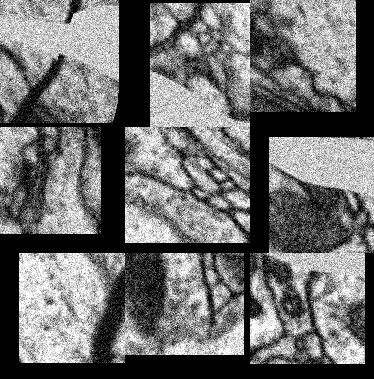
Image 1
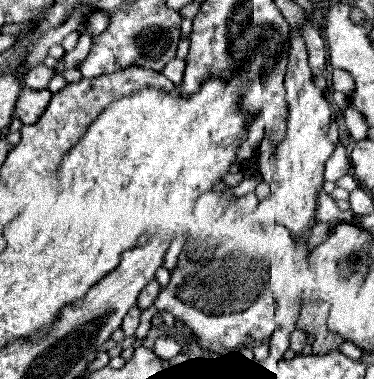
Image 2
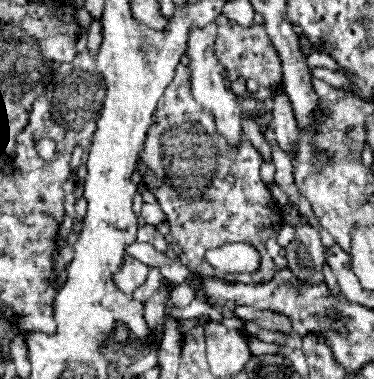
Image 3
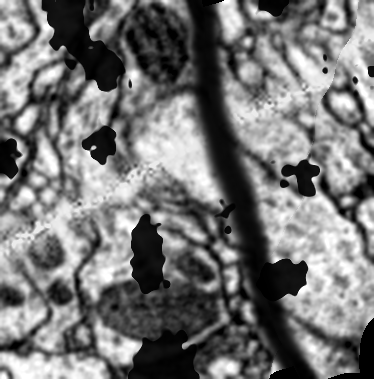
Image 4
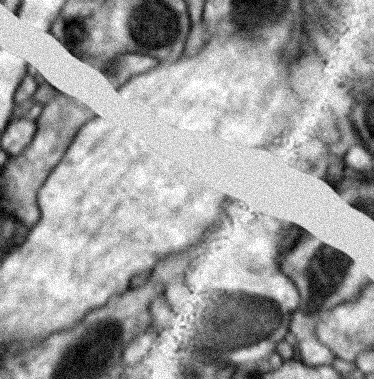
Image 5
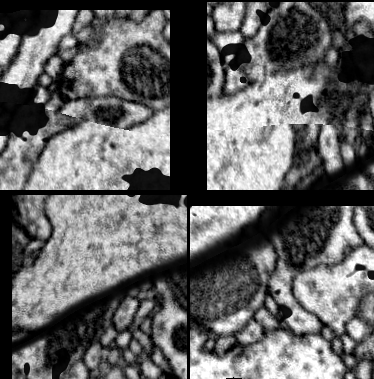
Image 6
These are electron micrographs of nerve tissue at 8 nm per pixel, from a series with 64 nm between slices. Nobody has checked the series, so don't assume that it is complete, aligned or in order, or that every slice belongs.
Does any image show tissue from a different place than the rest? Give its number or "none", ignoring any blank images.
3

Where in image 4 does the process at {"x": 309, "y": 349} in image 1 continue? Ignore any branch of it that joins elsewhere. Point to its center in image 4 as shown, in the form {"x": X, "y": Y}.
{"x": 83, "y": 337}

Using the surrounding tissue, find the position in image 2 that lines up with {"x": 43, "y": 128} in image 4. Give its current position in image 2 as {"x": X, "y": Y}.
{"x": 341, "y": 131}

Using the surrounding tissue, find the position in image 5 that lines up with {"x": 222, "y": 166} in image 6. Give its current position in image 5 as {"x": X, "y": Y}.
{"x": 224, "y": 115}

